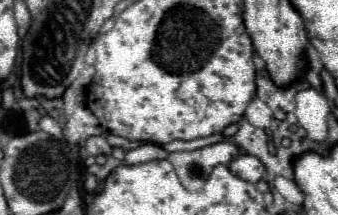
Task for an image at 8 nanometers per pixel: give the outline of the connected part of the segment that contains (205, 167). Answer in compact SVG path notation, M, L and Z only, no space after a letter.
M219 141L189 153L169 153L167 159L173 165L181 185L187 191L199 191L215 165L229 165L237 155L239 147L233 141Z

